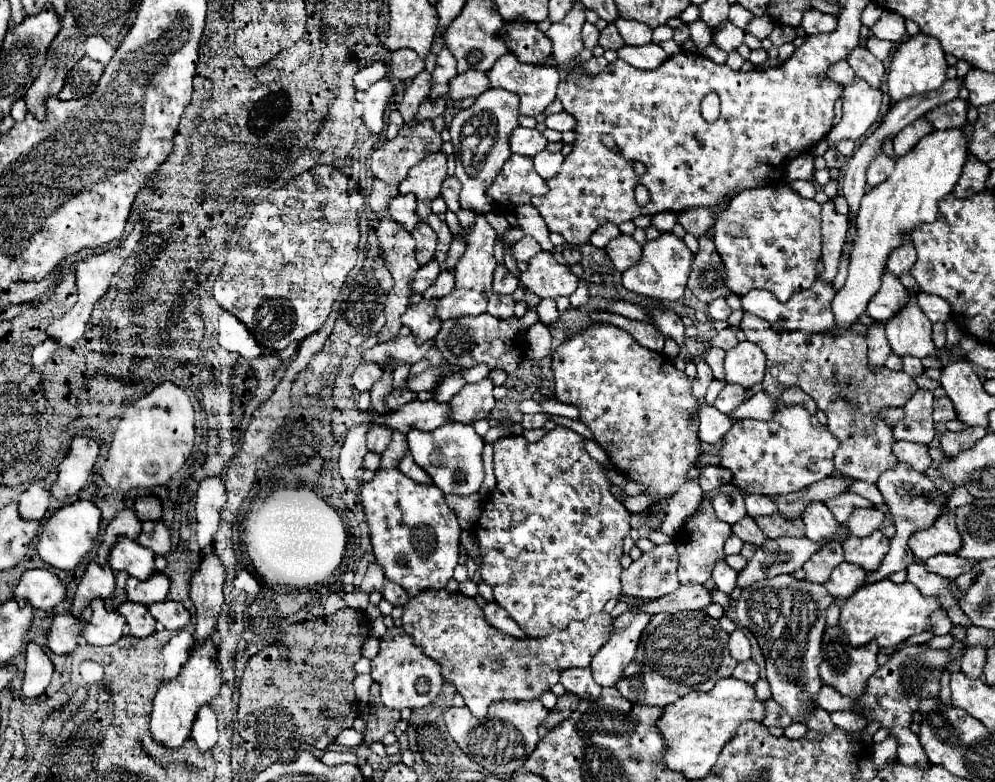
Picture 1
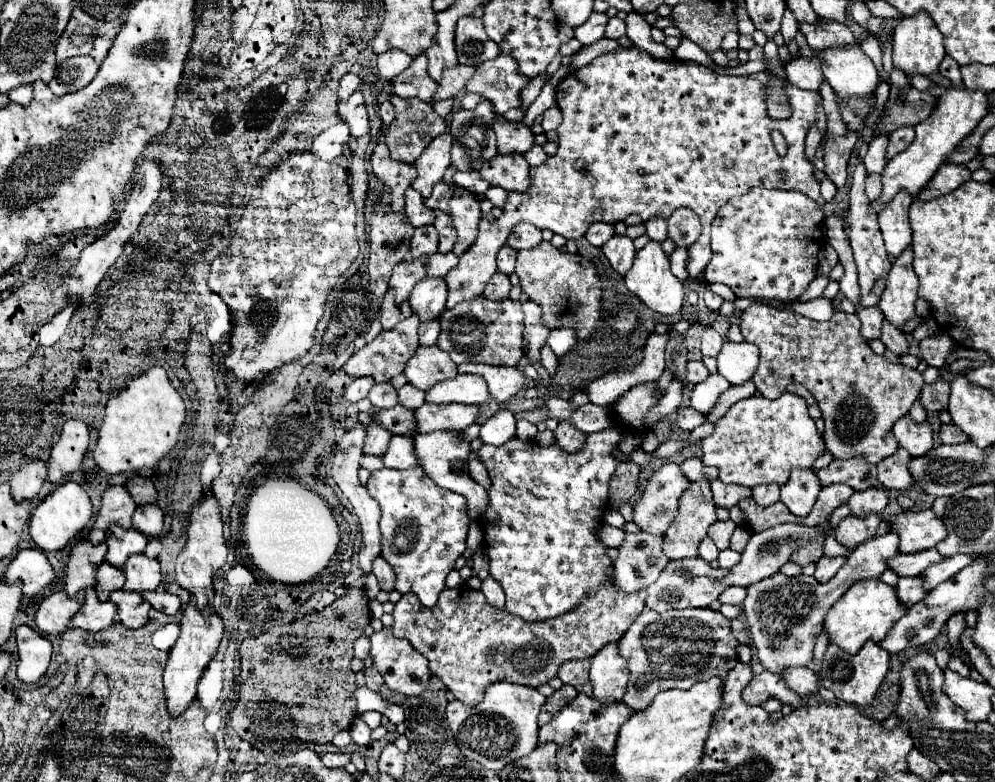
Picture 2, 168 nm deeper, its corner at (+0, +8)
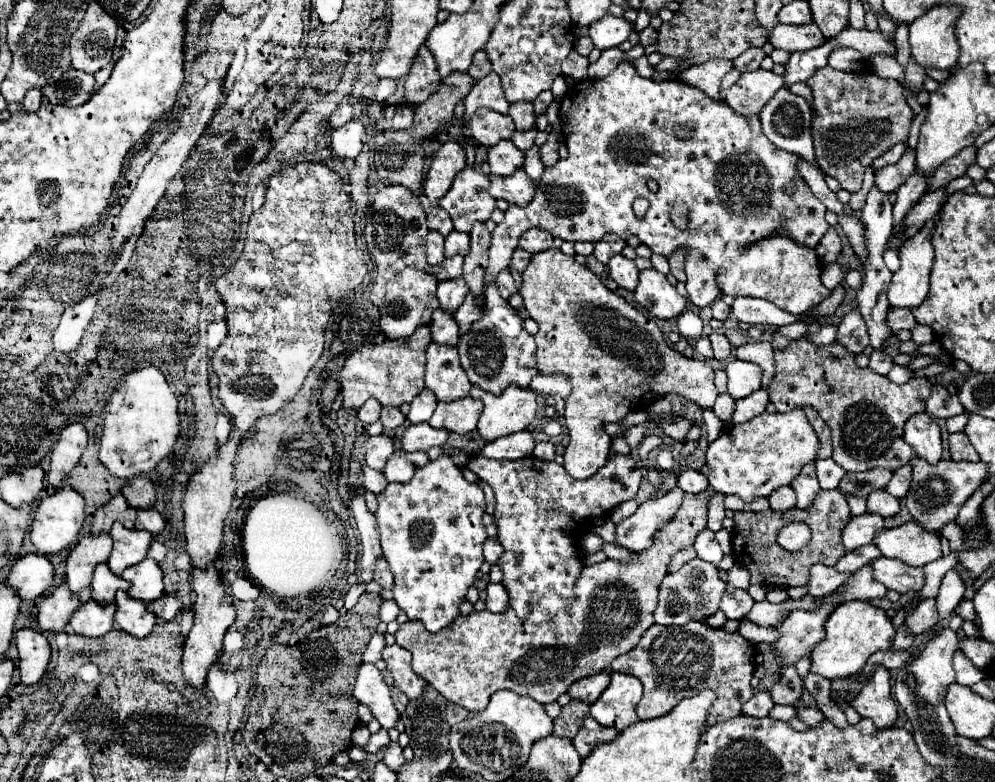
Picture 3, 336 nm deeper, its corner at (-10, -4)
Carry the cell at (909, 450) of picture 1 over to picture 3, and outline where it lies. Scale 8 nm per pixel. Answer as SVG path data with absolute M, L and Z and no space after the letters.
M914 414L904 428L904 440L916 450L918 458L928 460L930 464L940 462L942 458L942 438L940 426L926 414Z

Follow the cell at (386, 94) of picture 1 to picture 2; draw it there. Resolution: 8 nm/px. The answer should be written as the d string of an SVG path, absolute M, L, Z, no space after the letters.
M354 92L348 98L348 102L344 104L344 108L340 112L340 118L348 124L352 138L360 138L360 136L370 132L370 122L368 122L368 116L366 116L362 92Z

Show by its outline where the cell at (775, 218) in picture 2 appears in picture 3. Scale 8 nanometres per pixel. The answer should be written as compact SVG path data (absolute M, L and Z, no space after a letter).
M786 234L766 236L750 246L728 242L726 256L730 258L730 264L724 266L716 278L722 294L764 298L790 314L806 314L830 294L820 280L822 262L816 250L806 244L798 244Z

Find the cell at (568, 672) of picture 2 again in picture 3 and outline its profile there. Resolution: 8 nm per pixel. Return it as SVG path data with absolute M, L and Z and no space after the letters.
M608 672L586 676L582 680L576 680L568 688L568 694L570 694L570 698L582 700L586 704L594 704L598 700L598 696L602 694L602 690L608 686L608 682L610 682L610 674Z

